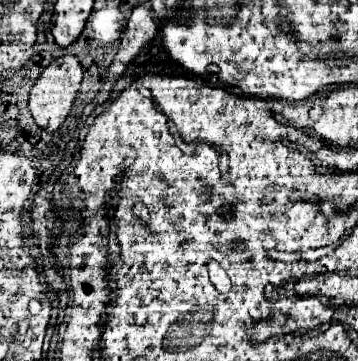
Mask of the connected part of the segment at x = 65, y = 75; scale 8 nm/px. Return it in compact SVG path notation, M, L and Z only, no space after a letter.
M58 56L54 58L38 76L38 80L34 82L32 90L30 90L30 114L34 118L34 122L46 130L56 130L64 118L70 112L70 106L76 98L76 92L80 90L80 82L82 82L82 66L78 62L76 56Z

